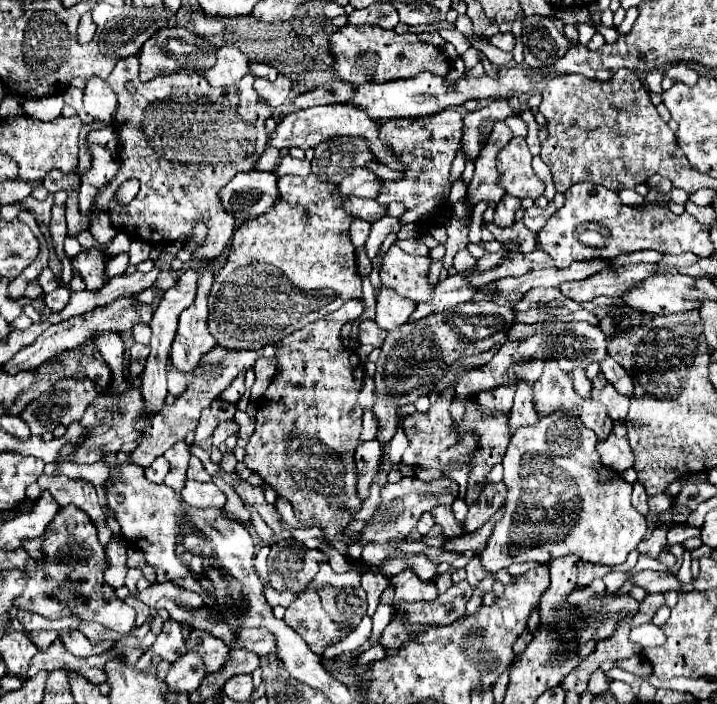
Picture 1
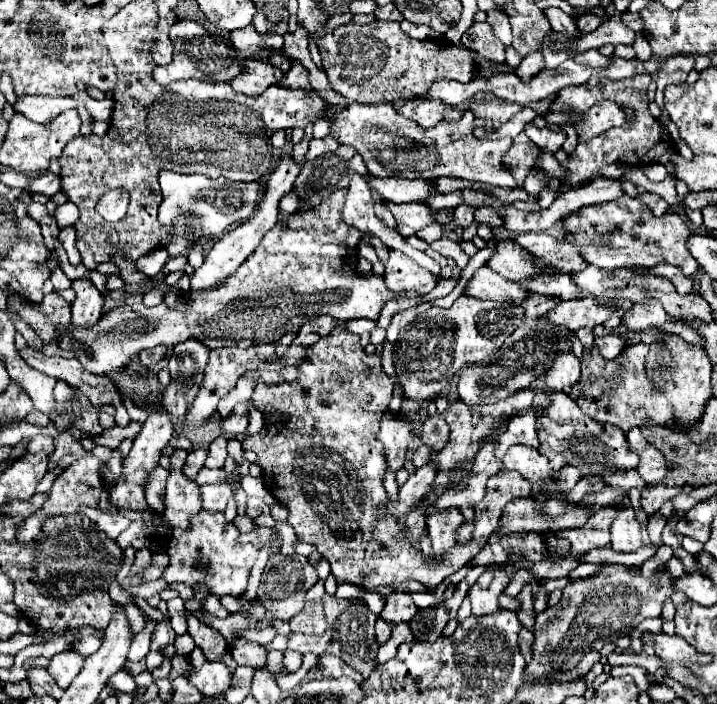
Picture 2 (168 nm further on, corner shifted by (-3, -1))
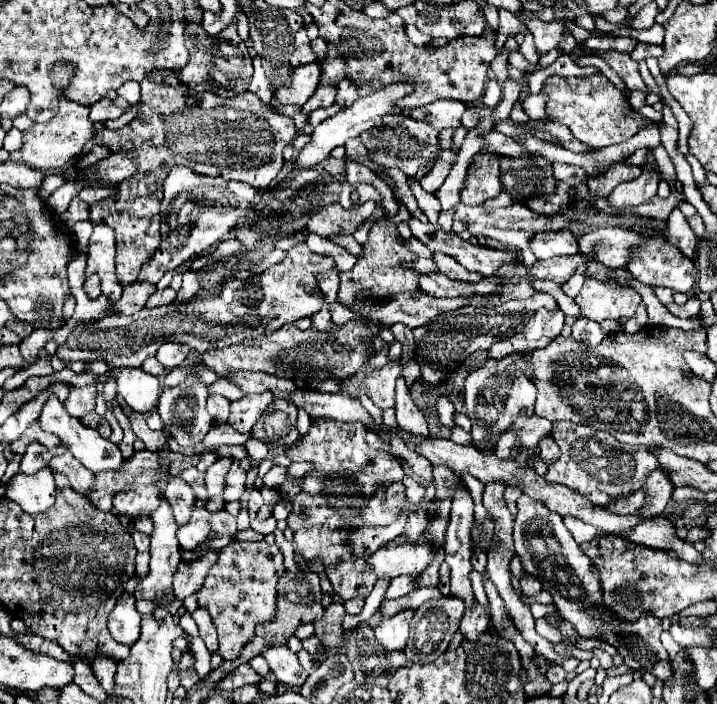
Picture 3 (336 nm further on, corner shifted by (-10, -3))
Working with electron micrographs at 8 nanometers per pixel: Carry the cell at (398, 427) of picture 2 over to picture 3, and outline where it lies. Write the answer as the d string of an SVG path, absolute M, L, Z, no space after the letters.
M399 377L397 381L395 413L397 413L397 425L409 431L411 437L429 437L429 425L427 425L425 413L413 403L403 377Z

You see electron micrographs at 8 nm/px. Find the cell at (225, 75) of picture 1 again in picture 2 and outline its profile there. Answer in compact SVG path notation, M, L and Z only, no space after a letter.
M246 61L242 73L238 77L234 77L234 81L230 85L234 91L256 97L256 95L262 95L270 85L280 83L282 77L284 77L284 73L276 67L272 67L270 63Z

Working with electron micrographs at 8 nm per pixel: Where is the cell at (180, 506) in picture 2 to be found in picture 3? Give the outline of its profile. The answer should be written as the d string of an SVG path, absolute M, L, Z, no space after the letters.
M194 506L189 523L181 525L177 531L181 549L185 549L185 551L195 549L209 535L209 531L211 531L210 514L205 514L204 508Z

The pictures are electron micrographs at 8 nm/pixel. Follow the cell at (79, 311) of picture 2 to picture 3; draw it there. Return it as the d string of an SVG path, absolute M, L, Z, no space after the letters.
M107 225L93 227L85 277L91 277L91 275L99 277L101 295L105 295L111 303L117 303L121 299L123 289L115 277L115 233L111 233Z

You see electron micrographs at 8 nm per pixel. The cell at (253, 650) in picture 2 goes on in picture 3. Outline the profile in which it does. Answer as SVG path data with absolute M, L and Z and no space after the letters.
M271 645L271 647L263 649L261 655L265 657L265 661L269 663L271 671L277 675L277 679L283 685L301 687L303 681L307 679L307 673L303 671L297 655L291 653L287 647L283 647L283 645Z

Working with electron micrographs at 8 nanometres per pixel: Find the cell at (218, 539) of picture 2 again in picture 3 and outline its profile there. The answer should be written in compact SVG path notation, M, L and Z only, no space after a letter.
M225 509L213 511L211 513L211 531L235 537L235 533L237 533L237 519Z

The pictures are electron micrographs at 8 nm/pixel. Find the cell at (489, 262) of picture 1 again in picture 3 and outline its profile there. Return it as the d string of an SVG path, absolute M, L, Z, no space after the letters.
M609 227L609 229L593 229L585 235L577 237L579 253L591 255L593 259L601 261L609 269L623 267L629 257L629 247L639 243L639 233L623 227Z

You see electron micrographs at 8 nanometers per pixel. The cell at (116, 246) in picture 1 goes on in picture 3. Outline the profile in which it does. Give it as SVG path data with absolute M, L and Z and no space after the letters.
M189 373L189 377L183 383L179 383L177 387L167 387L161 393L157 411L159 411L165 427L173 433L173 437L177 439L177 443L181 447L191 447L191 445L199 443L205 437L205 433L211 429L211 415L205 409L207 395L209 395L207 385L199 379L197 373Z

